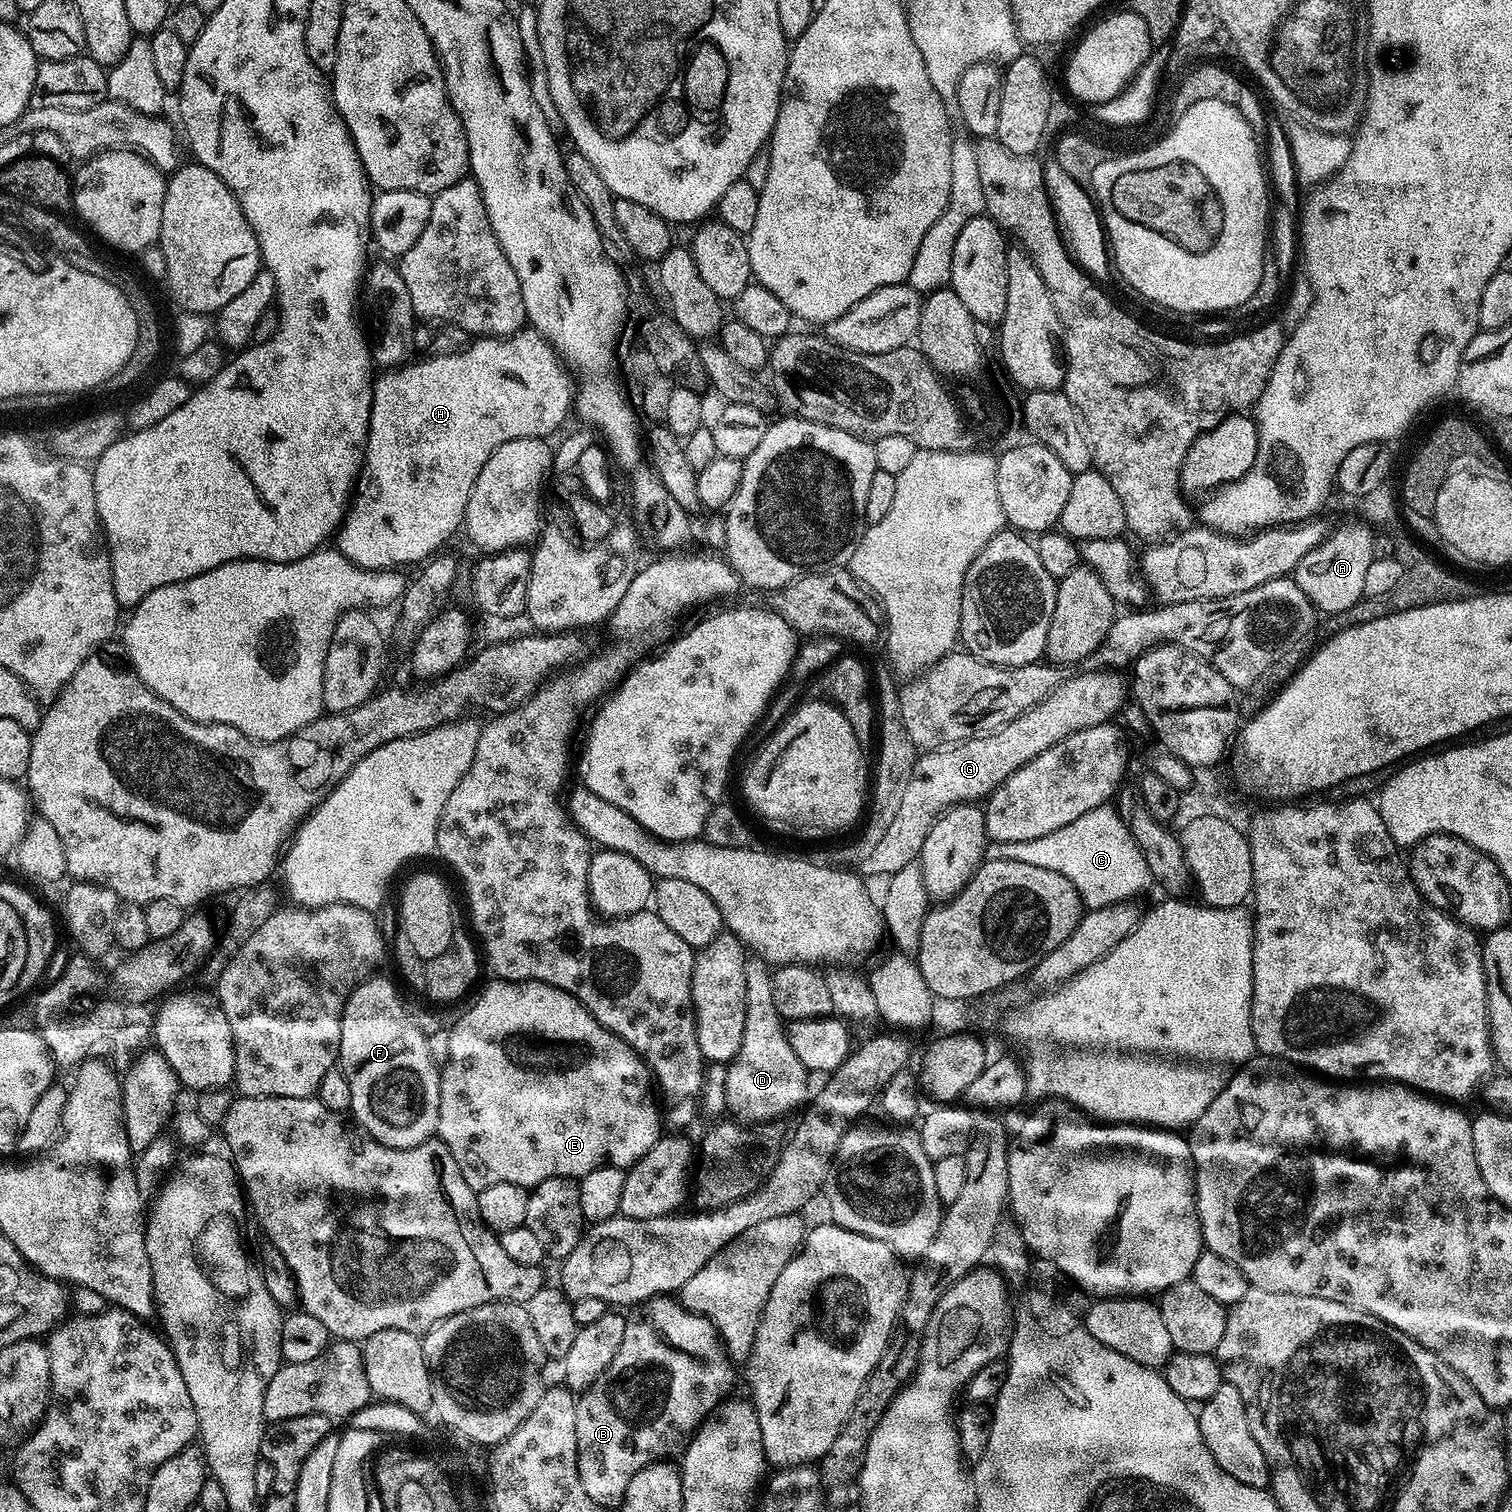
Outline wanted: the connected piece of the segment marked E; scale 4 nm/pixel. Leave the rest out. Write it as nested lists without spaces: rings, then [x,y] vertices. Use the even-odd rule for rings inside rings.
[[[493,979],[493,984],[488,984],[484,988],[484,993],[461,1014],[456,1020],[456,1025],[452,1028],[452,1033],[448,1036],[448,1061],[443,1061],[442,1071],[440,1073],[440,1101],[438,1102],[438,1126],[436,1131],[438,1138],[450,1150],[450,1154],[454,1154],[454,1162],[458,1162],[458,1170],[462,1170],[462,1178],[466,1178],[466,1182],[473,1190],[479,1190],[486,1186],[494,1186],[494,1182],[514,1182],[518,1186],[526,1189],[533,1189],[537,1184],[541,1184],[546,1178],[554,1178],[555,1176],[566,1176],[569,1178],[579,1178],[590,1174],[590,1170],[598,1170],[606,1166],[614,1166],[615,1168],[629,1169],[633,1164],[637,1164],[642,1158],[642,1154],[646,1154],[646,1150],[650,1150],[650,1146],[654,1146],[654,1142],[659,1140],[662,1135],[662,1116],[658,1111],[658,1104],[652,1101],[652,1092],[654,1096],[654,1084],[650,1079],[647,1064],[644,1059],[638,1055],[625,1040],[620,1040],[610,1030],[603,1028],[589,1012],[584,1009],[582,1002],[578,1002],[578,998],[574,998],[570,994],[566,994],[562,990],[558,990],[554,986],[550,986],[546,982],[538,982],[537,980],[501,980]]]

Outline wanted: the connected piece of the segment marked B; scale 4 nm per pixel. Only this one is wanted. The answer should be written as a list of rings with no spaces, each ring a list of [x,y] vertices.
[[[655,1296],[653,1300],[644,1301],[637,1312],[640,1313],[628,1320],[614,1362],[606,1366],[604,1373],[576,1402],[580,1481],[586,1494],[590,1494],[598,1506],[606,1506],[609,1510],[619,1509],[626,1486],[630,1486],[630,1478],[634,1478],[638,1470],[683,1453],[697,1428],[729,1395],[728,1387],[732,1384],[730,1361],[716,1335],[716,1328],[704,1316],[685,1311],[682,1304],[668,1296]]]

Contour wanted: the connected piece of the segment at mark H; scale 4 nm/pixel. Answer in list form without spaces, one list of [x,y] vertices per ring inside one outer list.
[[[528,326],[507,338],[476,338],[464,344],[459,350],[441,351],[432,354],[429,360],[416,360],[384,370],[375,377],[372,385],[372,413],[368,423],[368,438],[364,442],[364,458],[360,475],[354,481],[354,495],[344,513],[338,529],[340,544],[338,551],[352,564],[367,570],[404,570],[407,564],[419,566],[433,554],[439,553],[444,544],[464,523],[466,502],[470,502],[470,490],[482,474],[482,466],[490,462],[490,454],[502,446],[502,442],[514,442],[514,438],[548,438],[551,432],[563,422],[574,408],[572,376],[567,372],[565,361],[559,352],[549,344],[546,337],[535,328]]]

